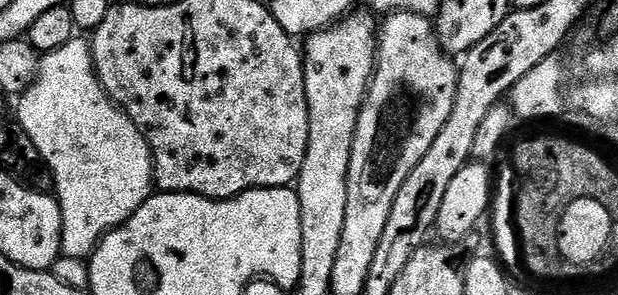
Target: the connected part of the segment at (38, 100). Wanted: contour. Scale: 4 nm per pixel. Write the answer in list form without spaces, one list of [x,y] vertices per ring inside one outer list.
[[[76,38],[65,42],[65,46],[61,46],[61,50],[42,53],[39,62],[39,73],[33,82],[33,86],[29,86],[29,90],[25,90],[23,95],[18,97],[19,116],[17,116],[17,122],[25,130],[25,134],[29,134],[33,146],[37,146],[41,158],[47,164],[50,179],[55,179],[53,195],[59,201],[61,222],[63,223],[63,233],[61,234],[62,255],[66,259],[68,256],[71,260],[86,261],[91,253],[99,247],[99,243],[101,243],[104,236],[110,234],[114,228],[119,228],[129,218],[133,218],[133,214],[137,214],[140,206],[152,196],[153,185],[155,183],[155,163],[151,161],[151,147],[147,145],[146,138],[139,133],[139,128],[127,117],[127,113],[107,95],[107,91],[101,86],[99,76],[95,72],[95,63],[91,57],[90,43],[86,39],[82,39]]]

